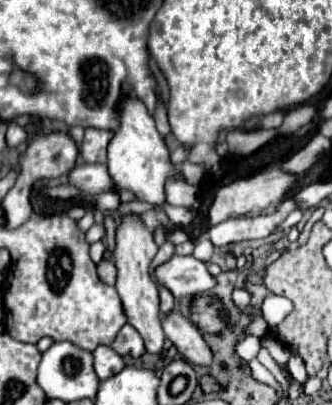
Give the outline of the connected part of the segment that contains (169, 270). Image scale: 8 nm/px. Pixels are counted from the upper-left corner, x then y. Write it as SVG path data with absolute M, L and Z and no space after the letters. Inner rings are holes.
M174 255L170 261L158 265L154 269L154 279L158 281L158 287L166 287L174 299L192 297L196 293L210 291L216 281L208 273L206 263L182 255Z

